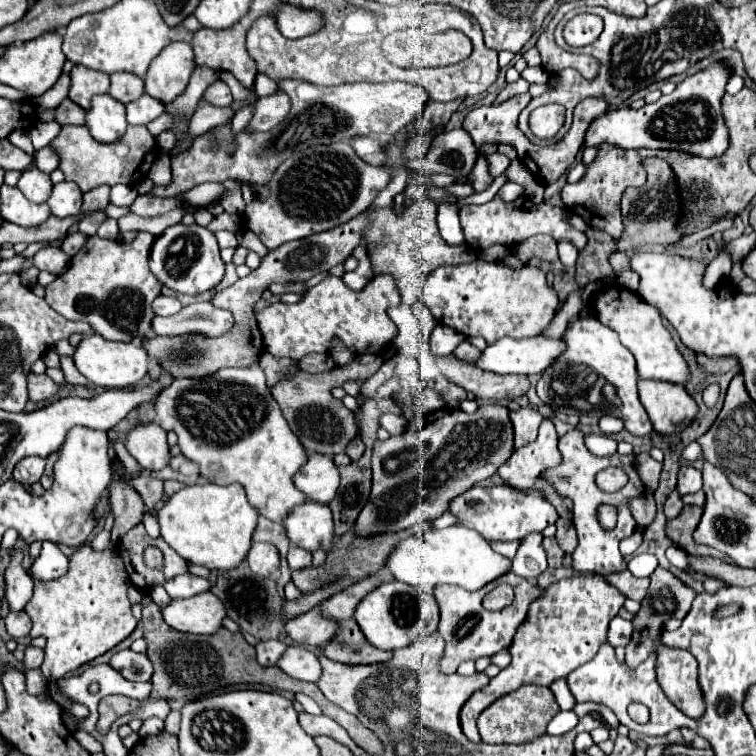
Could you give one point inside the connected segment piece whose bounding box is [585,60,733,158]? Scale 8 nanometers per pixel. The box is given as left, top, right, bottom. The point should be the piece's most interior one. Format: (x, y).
(690, 119)

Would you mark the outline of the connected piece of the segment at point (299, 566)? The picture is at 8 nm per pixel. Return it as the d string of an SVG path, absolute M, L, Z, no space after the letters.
M293 546L287 554L287 560L289 560L289 566L291 570L303 570L303 568L309 568L311 566L311 554L307 550L301 550L297 546Z

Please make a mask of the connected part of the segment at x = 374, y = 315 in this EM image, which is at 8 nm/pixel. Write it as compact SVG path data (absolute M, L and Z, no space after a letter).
M389 274L373 276L363 290L351 290L343 278L329 276L317 286L309 288L295 304L269 304L257 314L257 322L263 334L265 350L273 356L287 356L295 362L303 360L307 354L331 352L333 340L339 340L357 356L379 354L393 344L397 336L397 326L387 316L387 308L397 304L401 304L401 294L395 278Z

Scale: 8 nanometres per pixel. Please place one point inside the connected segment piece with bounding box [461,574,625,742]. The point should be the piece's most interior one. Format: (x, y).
(564, 629)

